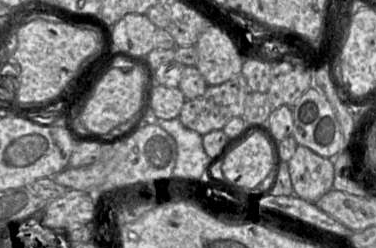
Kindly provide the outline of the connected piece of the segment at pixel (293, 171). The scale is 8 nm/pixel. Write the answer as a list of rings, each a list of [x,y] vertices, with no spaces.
[[[297,146],[288,168],[294,194],[307,202],[316,203],[333,189],[333,160],[323,158],[305,146]]]

